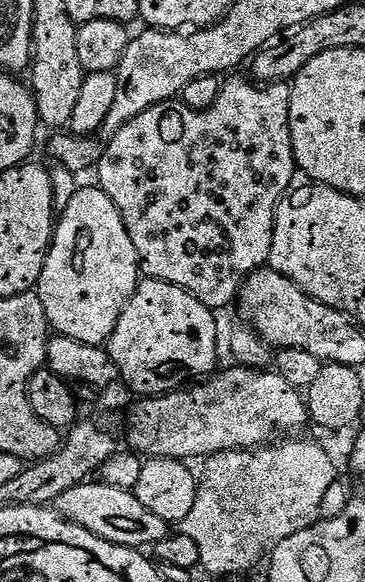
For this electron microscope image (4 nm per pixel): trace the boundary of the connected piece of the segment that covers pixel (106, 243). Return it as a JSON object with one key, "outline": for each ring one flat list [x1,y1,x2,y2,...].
{"outline":[[98,185,80,186,76,190,73,201,58,216,55,235,51,239,51,247,47,250,47,260,39,278,37,294,41,305,45,305,45,317,52,332,73,337,73,341,81,341,85,345,103,347,117,329,117,321,135,296,135,290,141,282,141,264,137,249,133,249,133,241,129,237,129,229,125,229,125,221,113,205,113,201]]}

